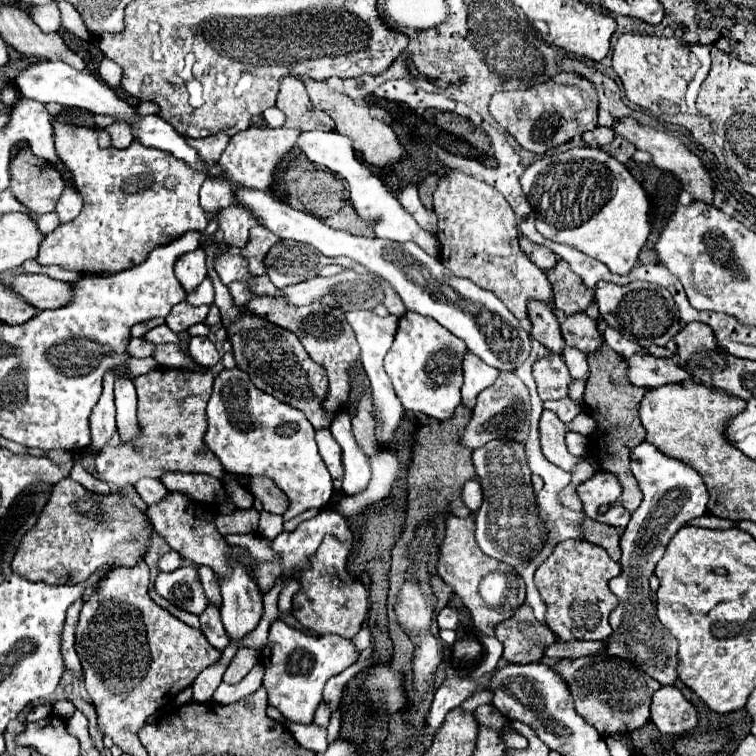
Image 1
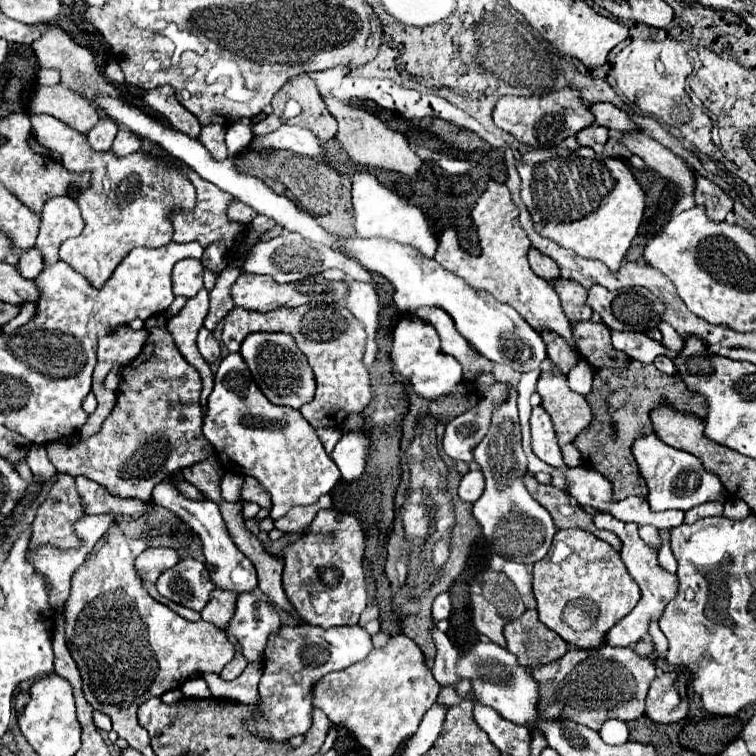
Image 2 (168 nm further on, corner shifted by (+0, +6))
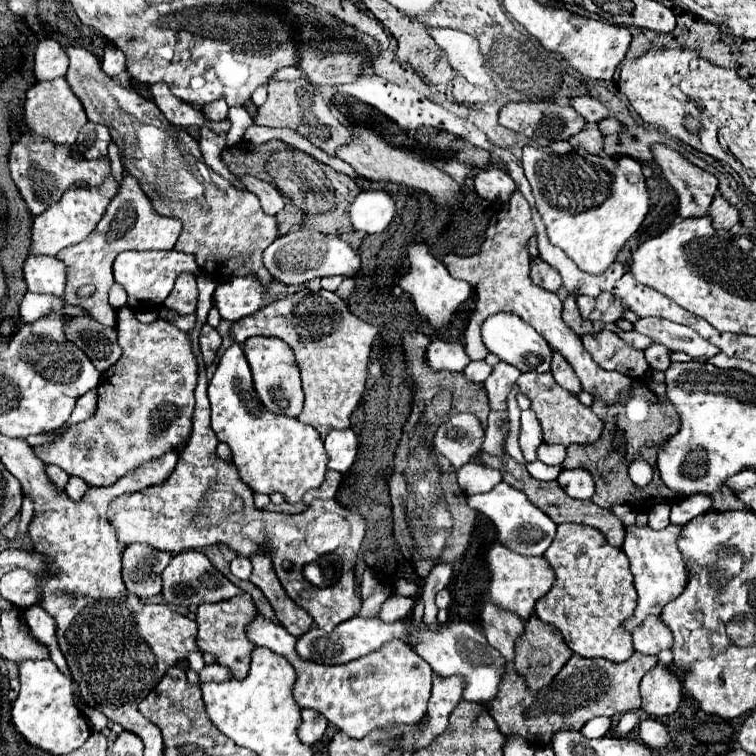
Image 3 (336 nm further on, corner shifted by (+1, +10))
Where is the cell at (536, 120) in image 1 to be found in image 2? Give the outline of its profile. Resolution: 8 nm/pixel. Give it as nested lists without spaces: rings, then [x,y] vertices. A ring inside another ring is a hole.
[[[566,87],[560,91],[552,91],[544,97],[500,97],[494,109],[494,123],[502,131],[514,135],[520,143],[530,145],[532,149],[550,149],[552,145],[592,125],[594,117],[588,107],[582,105],[580,97],[574,97],[574,89]]]

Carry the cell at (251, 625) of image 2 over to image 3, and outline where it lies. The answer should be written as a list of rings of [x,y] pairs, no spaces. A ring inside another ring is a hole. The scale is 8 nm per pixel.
[[[257,613],[247,625],[247,637],[253,645],[269,647],[271,651],[287,657],[297,669],[297,683],[293,687],[293,697],[299,707],[315,709],[325,715],[339,731],[353,739],[369,735],[373,729],[393,729],[393,725],[415,725],[427,713],[427,703],[431,697],[433,669],[429,663],[413,653],[411,645],[405,641],[387,641],[381,649],[355,659],[345,665],[319,665],[311,661],[301,661],[295,653],[295,641],[279,623]]]

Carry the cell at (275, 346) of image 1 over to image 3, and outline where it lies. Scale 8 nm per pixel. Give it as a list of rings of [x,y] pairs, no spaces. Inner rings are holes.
[[[249,337],[243,343],[245,357],[249,361],[251,373],[253,373],[253,385],[263,401],[263,405],[273,413],[285,413],[289,417],[297,417],[303,409],[303,389],[301,389],[301,377],[297,369],[297,359],[293,357],[293,351],[285,341],[279,337]]]

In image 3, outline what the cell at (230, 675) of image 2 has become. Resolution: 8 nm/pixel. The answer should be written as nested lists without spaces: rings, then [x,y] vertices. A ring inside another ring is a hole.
[[[213,663],[209,667],[203,667],[199,671],[199,677],[201,677],[201,681],[219,681],[219,683],[227,681],[227,679],[233,679],[233,675],[227,669],[223,669],[221,665],[217,665],[217,663]]]

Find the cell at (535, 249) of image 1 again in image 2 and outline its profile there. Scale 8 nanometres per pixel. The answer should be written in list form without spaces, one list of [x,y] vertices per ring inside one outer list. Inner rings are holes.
[[[530,249],[528,251],[528,261],[530,261],[530,267],[532,271],[546,279],[548,283],[554,283],[558,277],[560,277],[560,269],[558,265],[554,265],[554,261],[550,261],[548,257],[544,257],[544,253],[538,253],[536,249]]]

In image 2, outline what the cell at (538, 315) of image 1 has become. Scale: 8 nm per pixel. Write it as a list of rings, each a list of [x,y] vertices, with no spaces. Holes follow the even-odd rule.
[[[542,333],[542,339],[548,347],[548,357],[550,361],[564,373],[568,375],[568,371],[578,363],[578,355],[566,345],[566,341],[562,341],[562,337],[554,337],[552,333]]]

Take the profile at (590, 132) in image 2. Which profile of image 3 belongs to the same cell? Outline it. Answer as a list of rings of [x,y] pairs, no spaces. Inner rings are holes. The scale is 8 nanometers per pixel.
[[[591,125],[591,127],[579,131],[577,135],[573,135],[573,137],[569,139],[569,143],[571,143],[573,147],[583,147],[583,149],[589,151],[589,153],[599,153],[599,151],[603,149],[603,135],[601,135],[601,131],[597,129],[597,125]]]

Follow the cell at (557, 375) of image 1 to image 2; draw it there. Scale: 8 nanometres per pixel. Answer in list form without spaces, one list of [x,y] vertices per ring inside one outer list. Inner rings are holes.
[[[542,373],[536,391],[542,397],[542,407],[552,419],[560,447],[572,443],[576,435],[592,423],[594,415],[590,411],[590,405],[582,395],[574,393],[568,387],[566,377],[562,377],[560,373]]]

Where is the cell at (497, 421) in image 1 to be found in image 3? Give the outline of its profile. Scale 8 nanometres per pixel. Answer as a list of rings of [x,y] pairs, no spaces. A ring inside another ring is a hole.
[[[457,413],[447,419],[435,433],[433,447],[445,455],[453,467],[463,467],[479,455],[483,443],[483,427],[471,413]]]

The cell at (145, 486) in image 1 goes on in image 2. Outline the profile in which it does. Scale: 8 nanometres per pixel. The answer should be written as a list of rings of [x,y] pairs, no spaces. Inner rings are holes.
[[[162,481],[162,483],[158,483],[154,487],[152,501],[154,501],[154,505],[160,505],[160,507],[170,509],[182,523],[186,523],[202,539],[202,543],[204,543],[204,555],[206,555],[206,565],[208,565],[210,577],[212,577],[212,581],[220,589],[230,589],[230,591],[236,591],[236,593],[246,593],[246,591],[256,589],[256,585],[258,585],[258,581],[256,581],[256,569],[246,559],[246,555],[236,549],[230,533],[226,531],[226,525],[224,525],[224,519],[220,515],[218,503],[214,503],[210,499],[202,499],[202,501],[186,499],[168,481]]]

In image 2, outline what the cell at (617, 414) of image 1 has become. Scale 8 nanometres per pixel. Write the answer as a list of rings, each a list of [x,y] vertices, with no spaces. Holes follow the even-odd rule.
[[[630,361],[628,369],[622,373],[614,369],[598,369],[594,375],[594,387],[586,401],[592,407],[594,421],[582,437],[576,437],[574,447],[580,451],[584,463],[598,473],[602,473],[612,483],[612,501],[622,501],[630,495],[646,497],[648,487],[644,477],[638,471],[638,465],[632,455],[632,443],[640,437],[652,435],[650,411],[662,405],[670,405],[676,411],[692,413],[694,417],[706,415],[706,405],[702,405],[702,397],[694,397],[688,389],[682,389],[682,381],[676,375],[666,375],[658,371],[654,365]]]

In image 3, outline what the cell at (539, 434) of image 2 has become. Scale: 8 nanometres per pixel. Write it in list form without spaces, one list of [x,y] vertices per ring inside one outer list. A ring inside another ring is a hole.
[[[527,409],[521,413],[521,435],[519,443],[523,449],[525,459],[531,463],[537,459],[537,447],[543,443],[541,441],[541,423],[537,421],[537,415],[533,409]]]

